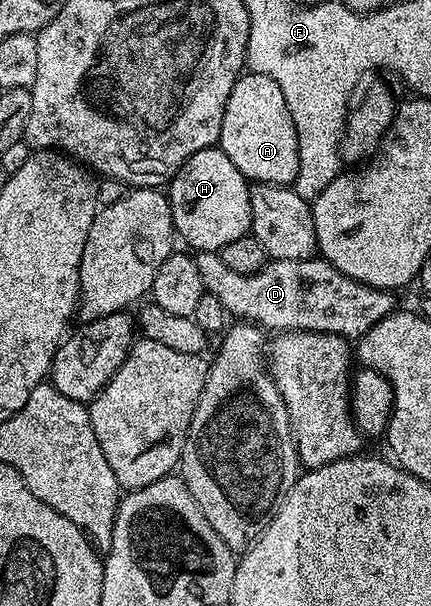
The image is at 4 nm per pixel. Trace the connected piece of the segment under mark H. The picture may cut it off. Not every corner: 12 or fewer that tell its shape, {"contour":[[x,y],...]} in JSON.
{"contour":[[217,145],[165,191],[176,236],[218,252],[251,229],[249,180]]}

